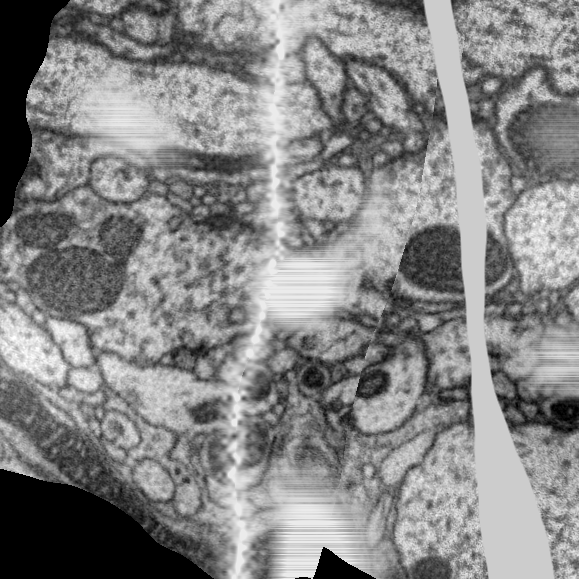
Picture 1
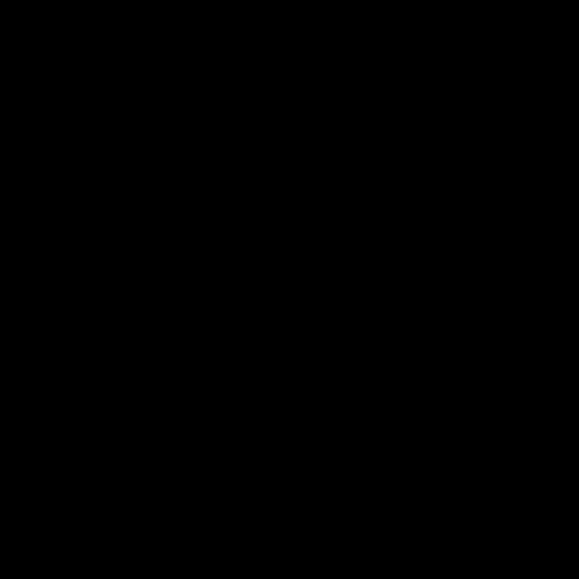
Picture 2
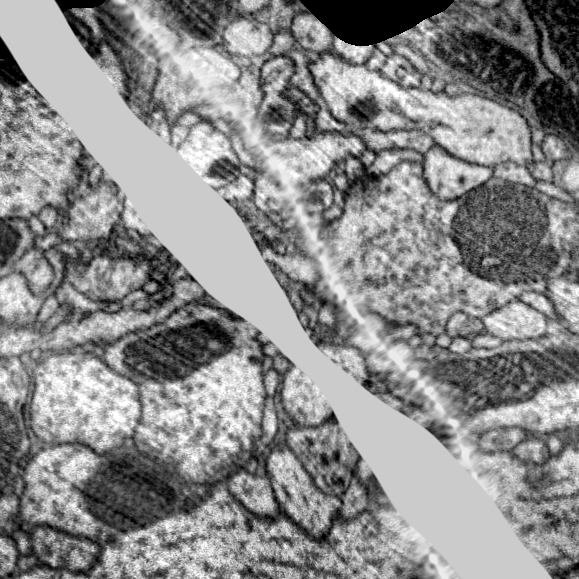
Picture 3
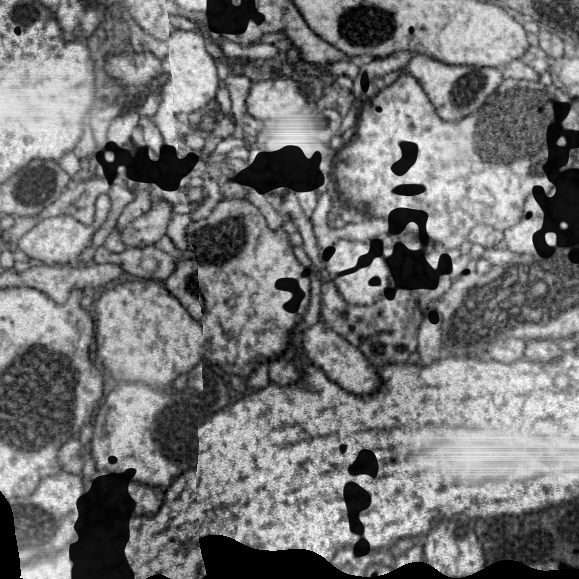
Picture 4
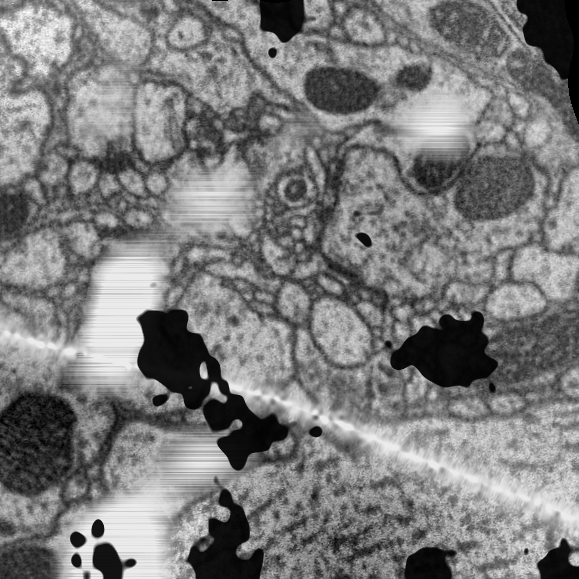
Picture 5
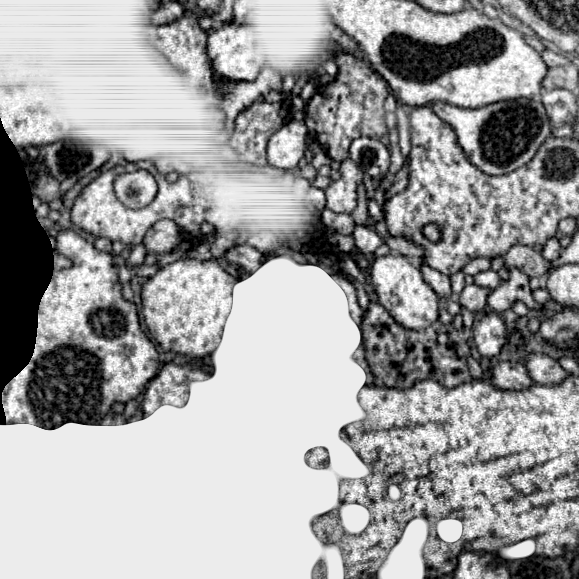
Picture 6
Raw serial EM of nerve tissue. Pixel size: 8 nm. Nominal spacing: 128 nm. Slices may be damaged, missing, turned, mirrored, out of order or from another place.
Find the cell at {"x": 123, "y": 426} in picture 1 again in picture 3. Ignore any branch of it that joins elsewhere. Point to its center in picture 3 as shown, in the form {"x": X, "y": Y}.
{"x": 398, "y": 68}

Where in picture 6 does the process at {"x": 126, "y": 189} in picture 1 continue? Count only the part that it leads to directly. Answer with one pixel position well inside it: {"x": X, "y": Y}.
{"x": 572, "y": 285}

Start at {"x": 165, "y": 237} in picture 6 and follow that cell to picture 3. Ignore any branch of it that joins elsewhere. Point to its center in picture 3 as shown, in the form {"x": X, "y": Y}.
{"x": 105, "y": 278}

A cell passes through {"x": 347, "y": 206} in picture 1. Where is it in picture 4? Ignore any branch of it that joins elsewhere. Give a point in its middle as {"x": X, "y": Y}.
{"x": 362, "y": 277}

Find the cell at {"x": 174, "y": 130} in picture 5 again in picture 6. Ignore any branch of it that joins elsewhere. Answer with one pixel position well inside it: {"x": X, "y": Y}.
{"x": 237, "y": 53}

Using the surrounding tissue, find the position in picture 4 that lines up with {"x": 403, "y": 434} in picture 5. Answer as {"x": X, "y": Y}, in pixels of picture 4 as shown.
{"x": 422, "y": 371}

